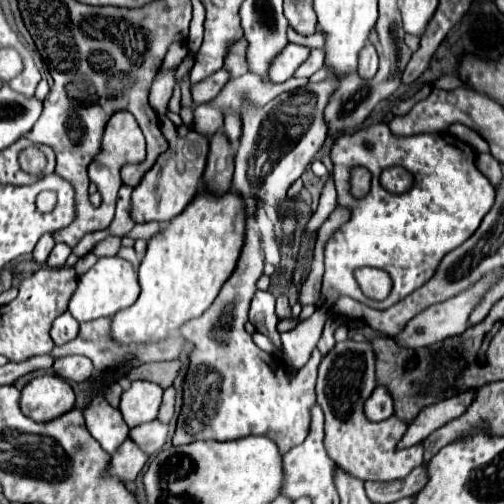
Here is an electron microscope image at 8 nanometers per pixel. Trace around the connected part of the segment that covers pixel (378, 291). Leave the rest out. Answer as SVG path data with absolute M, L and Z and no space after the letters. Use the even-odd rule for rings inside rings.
M364 267L364 269L358 269L354 275L356 275L356 281L366 297L384 299L388 295L390 283L388 283L388 275L384 271Z

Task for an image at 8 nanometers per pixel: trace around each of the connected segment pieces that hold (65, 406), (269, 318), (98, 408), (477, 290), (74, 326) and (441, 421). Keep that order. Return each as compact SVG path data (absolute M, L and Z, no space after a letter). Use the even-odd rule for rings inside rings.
M42 375L32 379L24 387L20 407L26 417L38 423L46 423L74 409L74 401L76 395L64 379L54 375Z
M256 291L252 305L250 305L250 323L256 327L258 333L264 333L276 347L274 355L278 355L278 359L284 359L282 355L282 347L280 347L280 333L276 331L276 323L278 317L274 313L274 297L268 291Z
M108 401L90 403L90 407L84 407L82 411L90 435L102 445L104 451L114 453L128 439L130 427L122 419L120 411L114 409Z
M490 273L490 275L484 275L478 283L474 283L474 287L468 287L466 291L458 293L456 297L444 301L444 303L438 303L438 305L432 305L428 307L426 311L422 311L420 315L416 315L406 327L402 333L398 333L394 339L396 343L402 343L404 347L410 347L410 349L418 349L418 347L428 347L428 345L434 345L434 343L440 343L442 339L446 337L454 337L462 331L468 329L468 315L472 313L472 309L478 305L480 297L490 289L490 285L496 281L496 275Z
M68 311L62 313L58 319L54 319L52 329L50 329L50 337L54 345L64 345L72 341L76 335L78 335L78 321Z
M470 389L470 391L458 393L450 399L442 399L430 407L424 407L418 413L418 417L408 425L406 435L398 443L398 449L406 449L406 447L412 447L416 443L422 443L432 431L436 431L442 425L446 425L448 421L460 417L468 409L468 405L472 403L474 393L476 391Z

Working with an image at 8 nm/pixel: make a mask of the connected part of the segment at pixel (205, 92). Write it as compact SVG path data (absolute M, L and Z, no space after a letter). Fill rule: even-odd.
M220 69L220 71L216 71L214 75L210 75L210 77L202 79L202 81L198 81L198 83L194 83L194 85L190 87L190 91L192 91L192 103L194 103L194 105L210 103L210 101L222 91L222 87L228 83L228 79L230 79L228 71Z

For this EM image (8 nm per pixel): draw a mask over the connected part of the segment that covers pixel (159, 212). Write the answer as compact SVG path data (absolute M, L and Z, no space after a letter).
M164 123L162 131L170 141L170 149L158 157L154 167L144 175L140 185L134 187L132 191L130 217L136 223L170 221L172 217L184 211L184 207L194 199L196 191L200 189L200 181L202 181L202 173L204 173L206 157L208 157L208 137L200 135L198 131L192 131L186 137L180 137L174 131L172 123Z

